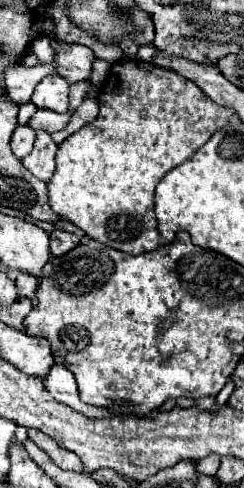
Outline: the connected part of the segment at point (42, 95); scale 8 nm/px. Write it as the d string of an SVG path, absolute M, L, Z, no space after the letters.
M48 75L36 85L32 101L40 109L52 109L56 113L66 113L70 105L68 93L70 93L70 83L64 77Z

